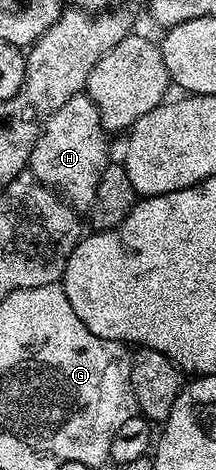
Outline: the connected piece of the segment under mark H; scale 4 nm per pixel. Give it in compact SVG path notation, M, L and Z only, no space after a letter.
M88 94L73 96L67 102L56 105L43 124L33 152L29 155L28 171L32 172L45 187L52 188L65 203L78 210L93 207L103 170L111 162L105 141L107 135L95 102Z

